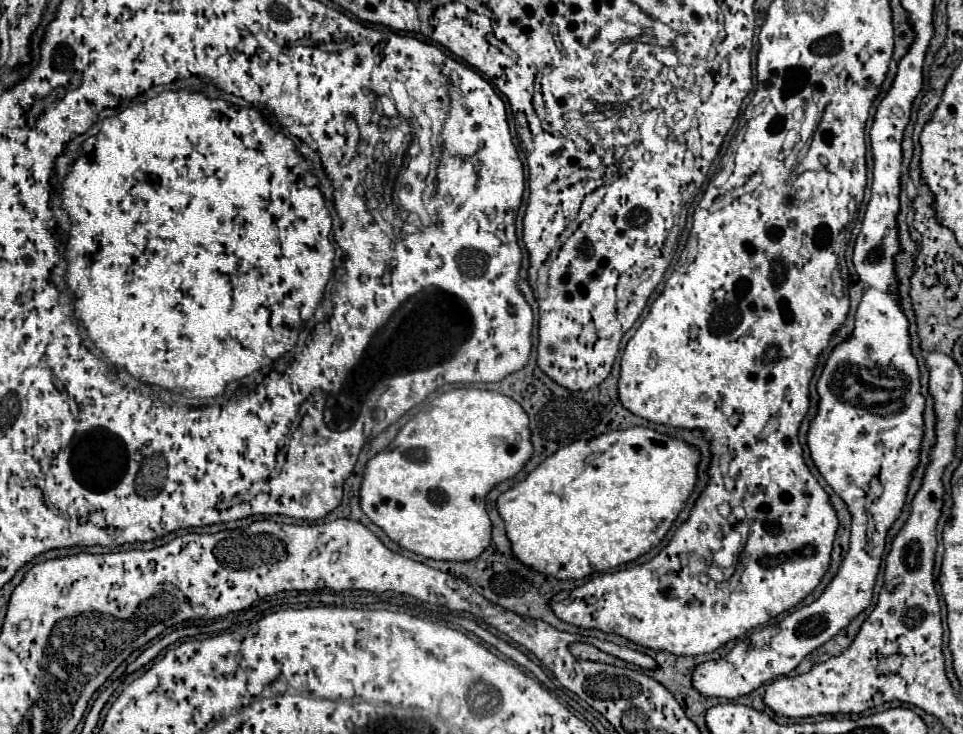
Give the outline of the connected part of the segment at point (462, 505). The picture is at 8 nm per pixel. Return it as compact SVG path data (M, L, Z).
M450 389L442 395L438 395L436 399L430 401L430 409L420 411L416 417L412 417L404 427L400 427L398 435L394 437L394 441L390 443L388 449L376 453L372 459L368 459L366 467L364 467L364 475L362 475L362 487L360 487L360 507L362 511L370 517L372 523L376 523L394 543L398 543L400 547L428 557L428 559L444 559L444 561L470 561L476 559L488 545L490 545L490 519L484 507L484 497L488 495L488 491L500 483L506 481L510 477L514 477L524 463L530 459L532 455L532 443L530 443L530 435L528 435L528 415L524 415L524 409L510 397L494 393L494 391L484 391L484 389Z

